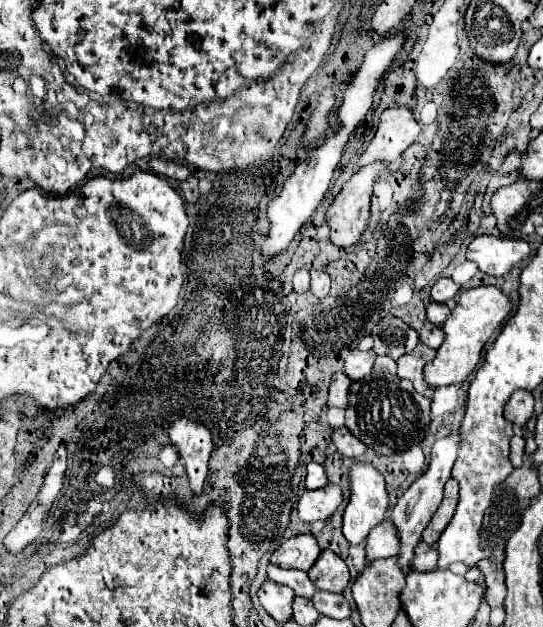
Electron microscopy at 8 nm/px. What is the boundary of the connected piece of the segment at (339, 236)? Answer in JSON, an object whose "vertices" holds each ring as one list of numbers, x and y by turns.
{"vertices":[[375,162,369,166,363,166,361,170,357,170,341,188,341,192,335,196,335,200,331,202,331,206,325,212,325,224,329,226,329,240,331,244,335,244,341,250,351,250,353,246,357,246,363,238,363,234,367,232,367,224,369,224,369,206,371,206,371,196,373,196,373,184,379,180,381,174,385,172,397,172,397,164,389,164,389,162]]}

